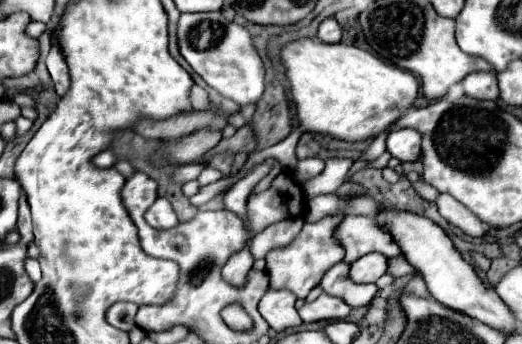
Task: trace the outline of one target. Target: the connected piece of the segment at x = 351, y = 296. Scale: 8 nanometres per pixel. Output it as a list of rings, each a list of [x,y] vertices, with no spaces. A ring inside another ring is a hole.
[[[339,262],[325,272],[325,276],[321,280],[321,288],[327,294],[337,296],[343,302],[347,302],[351,308],[367,306],[373,300],[373,296],[377,294],[375,284],[355,284],[347,276],[347,264],[345,262]]]

